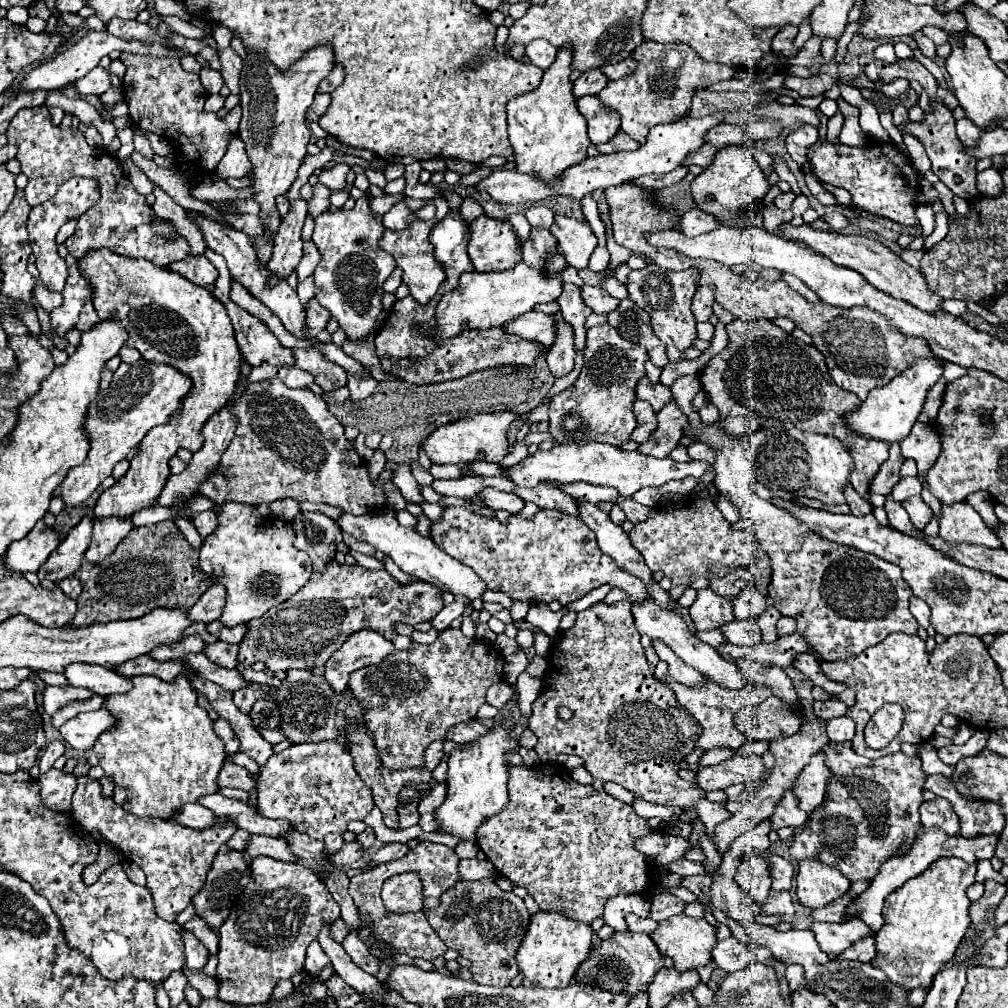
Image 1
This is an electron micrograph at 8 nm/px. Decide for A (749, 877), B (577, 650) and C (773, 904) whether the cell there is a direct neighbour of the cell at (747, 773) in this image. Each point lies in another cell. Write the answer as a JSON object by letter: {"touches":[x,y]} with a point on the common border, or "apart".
{"A":"apart","B":{"touches":[700,788]},"C":"apart"}

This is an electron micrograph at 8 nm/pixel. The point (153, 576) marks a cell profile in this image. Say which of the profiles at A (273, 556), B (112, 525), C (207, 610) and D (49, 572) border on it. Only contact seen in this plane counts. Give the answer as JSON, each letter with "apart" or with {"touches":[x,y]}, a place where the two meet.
{"A":{"touches":[203,571]},"B":{"touches":[112,552]},"C":{"touches":[199,599]},"D":{"touches":[79,567]}}

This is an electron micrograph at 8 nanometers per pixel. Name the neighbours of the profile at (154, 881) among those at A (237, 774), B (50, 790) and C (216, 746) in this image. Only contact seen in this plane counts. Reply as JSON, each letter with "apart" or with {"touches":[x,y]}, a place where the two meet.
{"A":"apart","B":{"touches":[72,795]},"C":{"touches":[138,815]}}

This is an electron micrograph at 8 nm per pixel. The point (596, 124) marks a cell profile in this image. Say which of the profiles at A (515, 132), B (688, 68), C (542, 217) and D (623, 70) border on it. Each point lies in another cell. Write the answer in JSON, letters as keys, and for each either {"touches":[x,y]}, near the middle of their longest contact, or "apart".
{"A":{"touches":[584,119]},"B":{"touches":[610,109]},"C":"apart","D":"apart"}

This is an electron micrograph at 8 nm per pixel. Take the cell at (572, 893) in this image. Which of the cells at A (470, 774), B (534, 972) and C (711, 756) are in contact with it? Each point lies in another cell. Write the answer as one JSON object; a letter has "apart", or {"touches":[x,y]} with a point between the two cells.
{"A":{"touches":[503,807]},"B":{"touches":[566,916]},"C":"apart"}

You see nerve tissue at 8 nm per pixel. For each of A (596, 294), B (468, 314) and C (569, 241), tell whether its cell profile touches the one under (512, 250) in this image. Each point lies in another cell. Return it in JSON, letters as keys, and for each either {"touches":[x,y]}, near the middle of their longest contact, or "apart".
{"A":"apart","B":{"touches":[497,270]},"C":"apart"}

